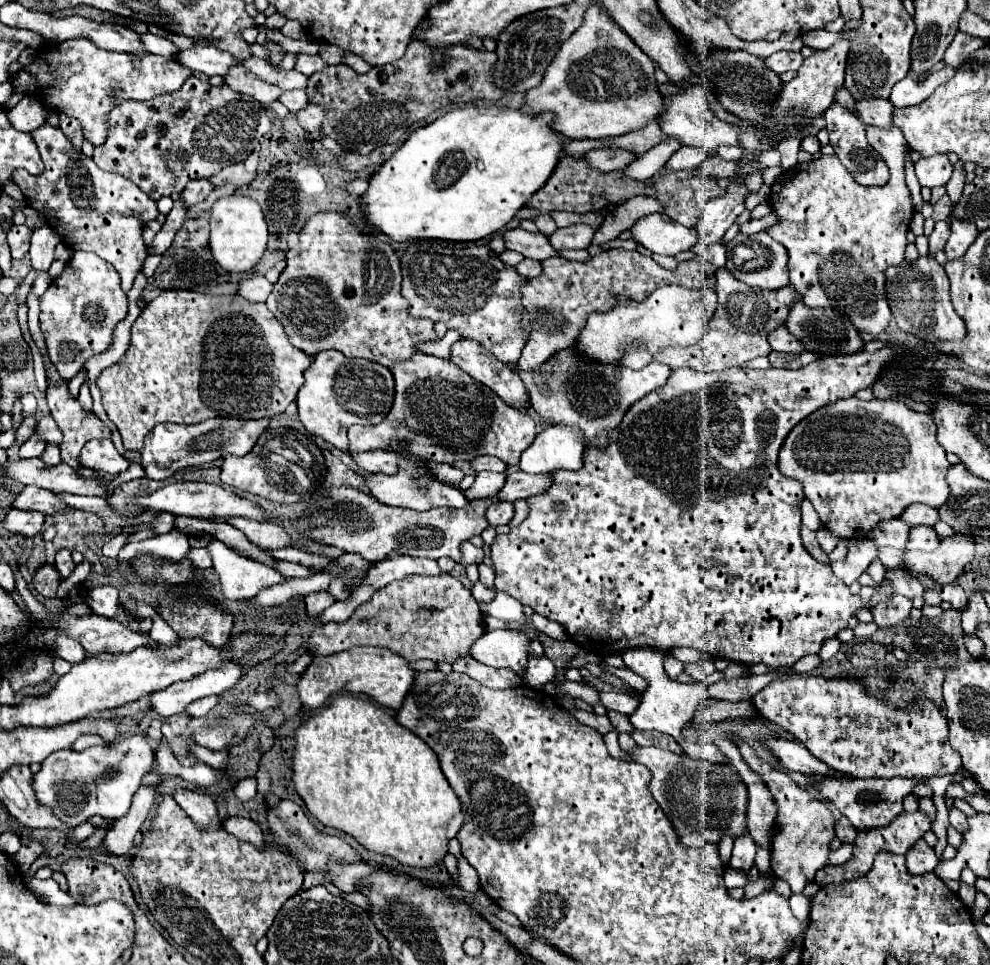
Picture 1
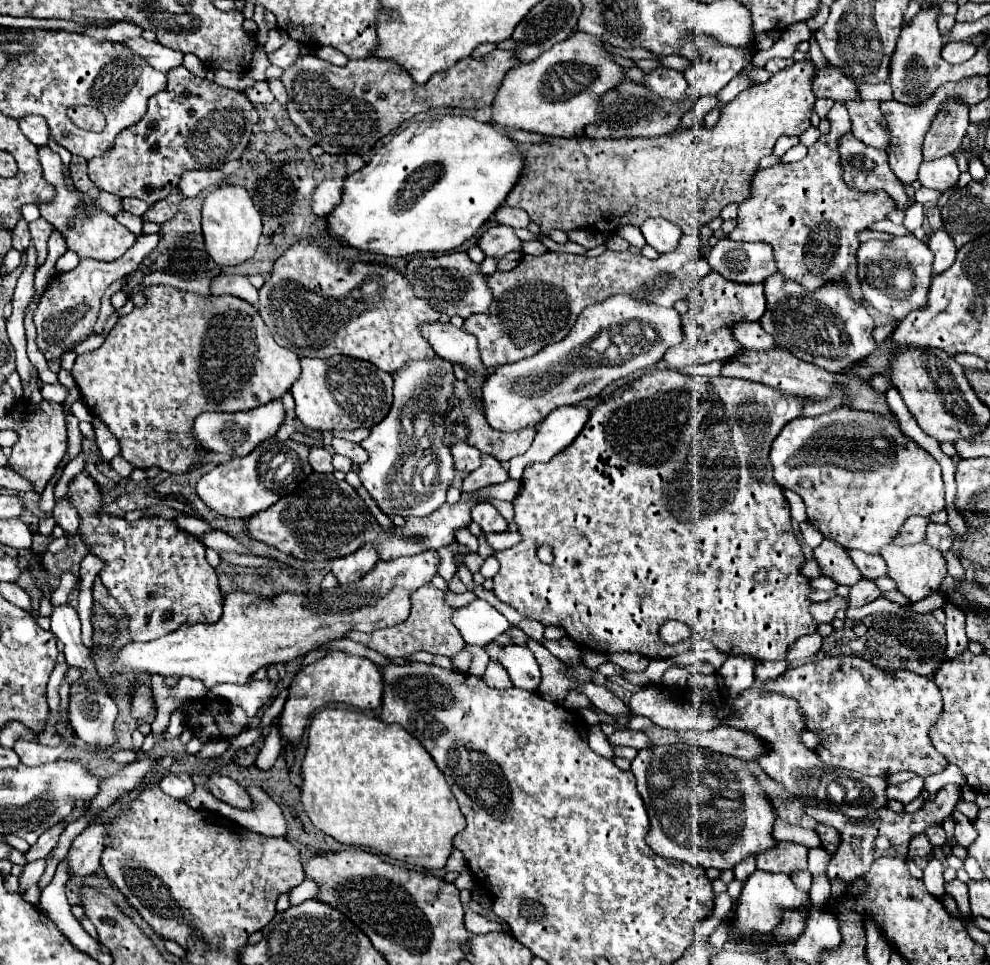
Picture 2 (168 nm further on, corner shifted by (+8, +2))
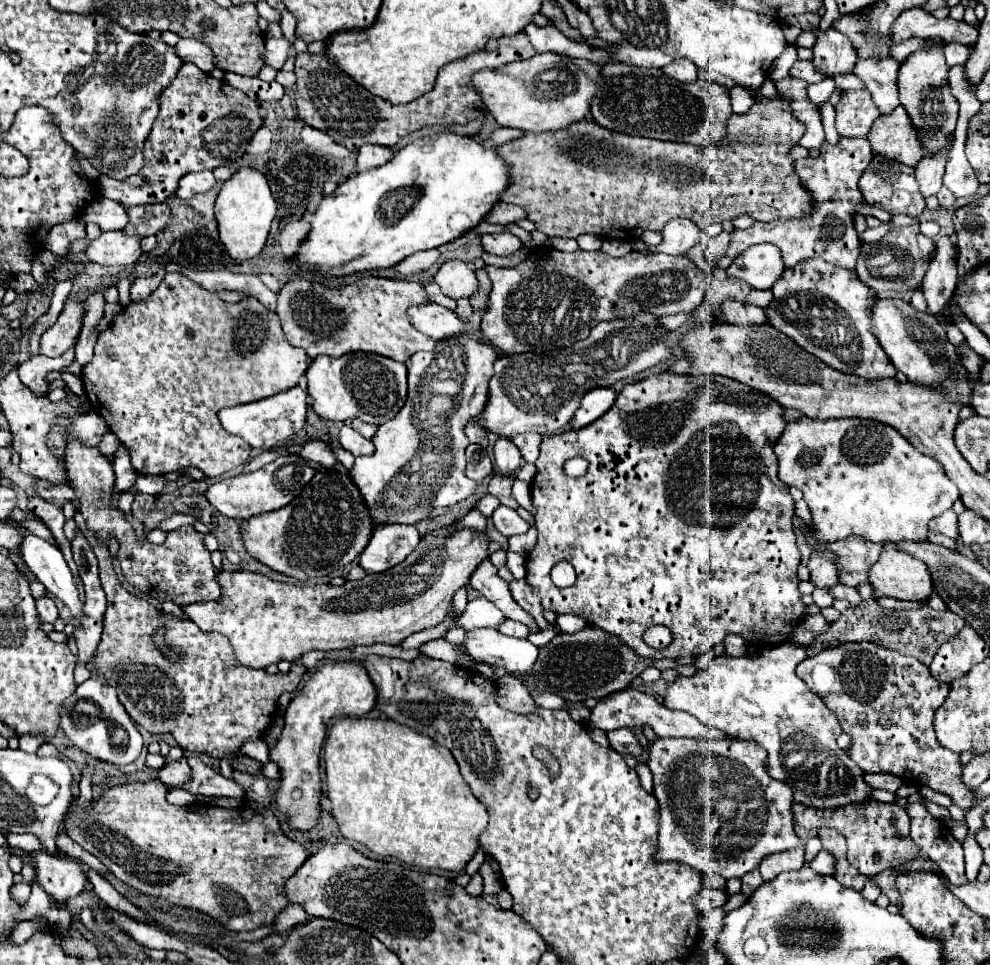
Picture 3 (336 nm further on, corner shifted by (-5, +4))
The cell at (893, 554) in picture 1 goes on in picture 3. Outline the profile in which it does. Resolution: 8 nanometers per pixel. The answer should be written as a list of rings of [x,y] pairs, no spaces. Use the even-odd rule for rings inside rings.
[[[800,418],[788,422],[774,446],[774,454],[778,458],[778,478],[784,484],[802,490],[820,542],[836,542],[850,534],[864,536],[870,542],[924,540],[928,534],[928,520],[950,510],[960,498],[958,488],[946,478],[942,466],[934,458],[920,454],[894,428],[874,420]]]

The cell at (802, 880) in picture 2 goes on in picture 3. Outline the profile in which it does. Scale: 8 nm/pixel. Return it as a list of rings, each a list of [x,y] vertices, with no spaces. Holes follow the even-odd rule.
[[[656,738],[650,746],[648,768],[654,776],[654,796],[660,806],[660,834],[658,860],[684,862],[702,874],[720,874],[724,880],[742,878],[746,872],[758,868],[764,856],[790,850],[800,844],[792,826],[792,790],[790,786],[770,778],[764,768],[766,750],[754,740],[742,738]],[[740,798],[748,798],[746,812],[738,810]],[[740,816],[756,816],[756,834],[742,834],[738,828]]]

